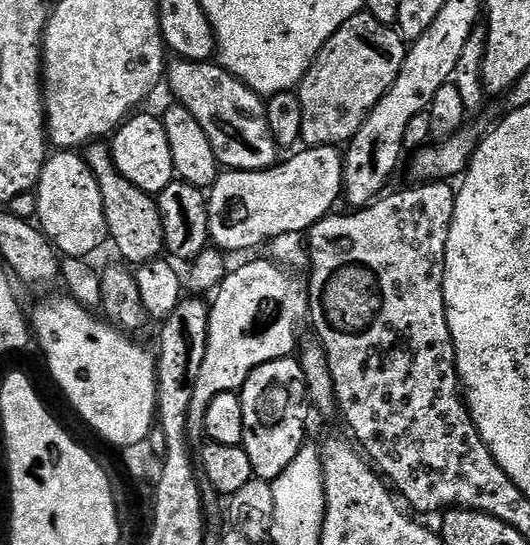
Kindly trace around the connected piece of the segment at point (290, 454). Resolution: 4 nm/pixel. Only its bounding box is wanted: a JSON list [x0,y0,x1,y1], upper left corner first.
[239,358,311,480]

